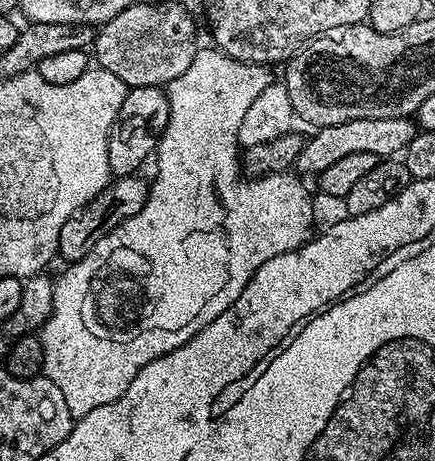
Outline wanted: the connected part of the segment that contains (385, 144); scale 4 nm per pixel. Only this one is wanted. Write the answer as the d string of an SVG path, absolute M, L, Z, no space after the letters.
M393 117L392 119L348 119L348 123L332 123L323 125L303 144L296 162L299 174L317 175L324 167L344 159L344 155L356 155L356 151L364 151L367 155L376 155L380 159L394 159L405 154L412 143L416 125L410 117Z

